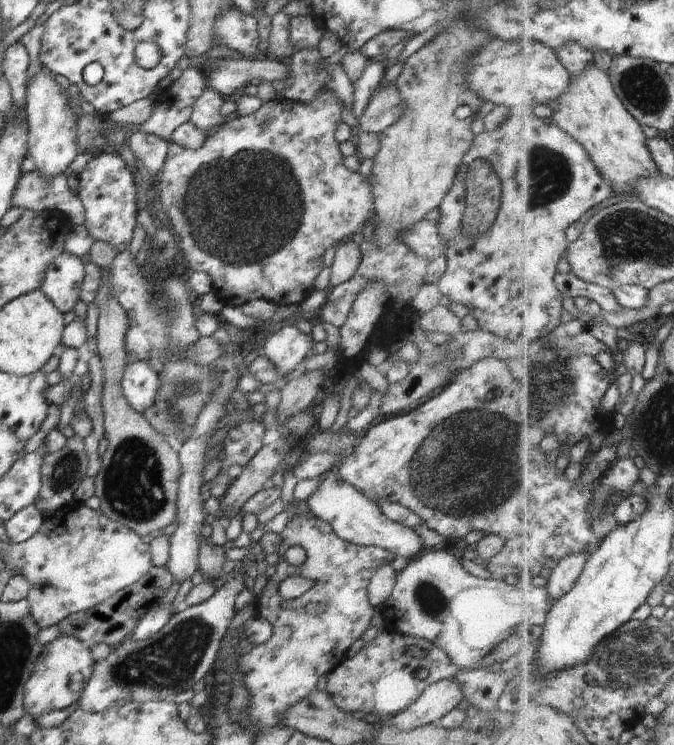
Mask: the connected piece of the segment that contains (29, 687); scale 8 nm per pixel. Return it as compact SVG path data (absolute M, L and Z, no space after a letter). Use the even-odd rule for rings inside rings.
M60 636L53 642L43 646L43 651L38 656L33 667L33 674L26 682L24 694L25 711L32 716L34 722L54 710L63 710L75 706L84 692L86 682L90 680L93 657L89 646L72 636Z

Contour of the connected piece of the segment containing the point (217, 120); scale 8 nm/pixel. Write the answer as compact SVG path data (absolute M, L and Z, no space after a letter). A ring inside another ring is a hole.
M208 86L202 92L202 96L194 102L190 122L206 134L214 132L224 122L224 118L220 114L220 108L224 103L222 96Z

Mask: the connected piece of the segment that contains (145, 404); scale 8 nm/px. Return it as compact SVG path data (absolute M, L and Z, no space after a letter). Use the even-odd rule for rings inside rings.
M127 362L120 386L128 404L143 414L157 402L160 376L148 362Z

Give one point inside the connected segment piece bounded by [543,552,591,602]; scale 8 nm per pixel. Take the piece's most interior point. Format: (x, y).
(561, 577)

